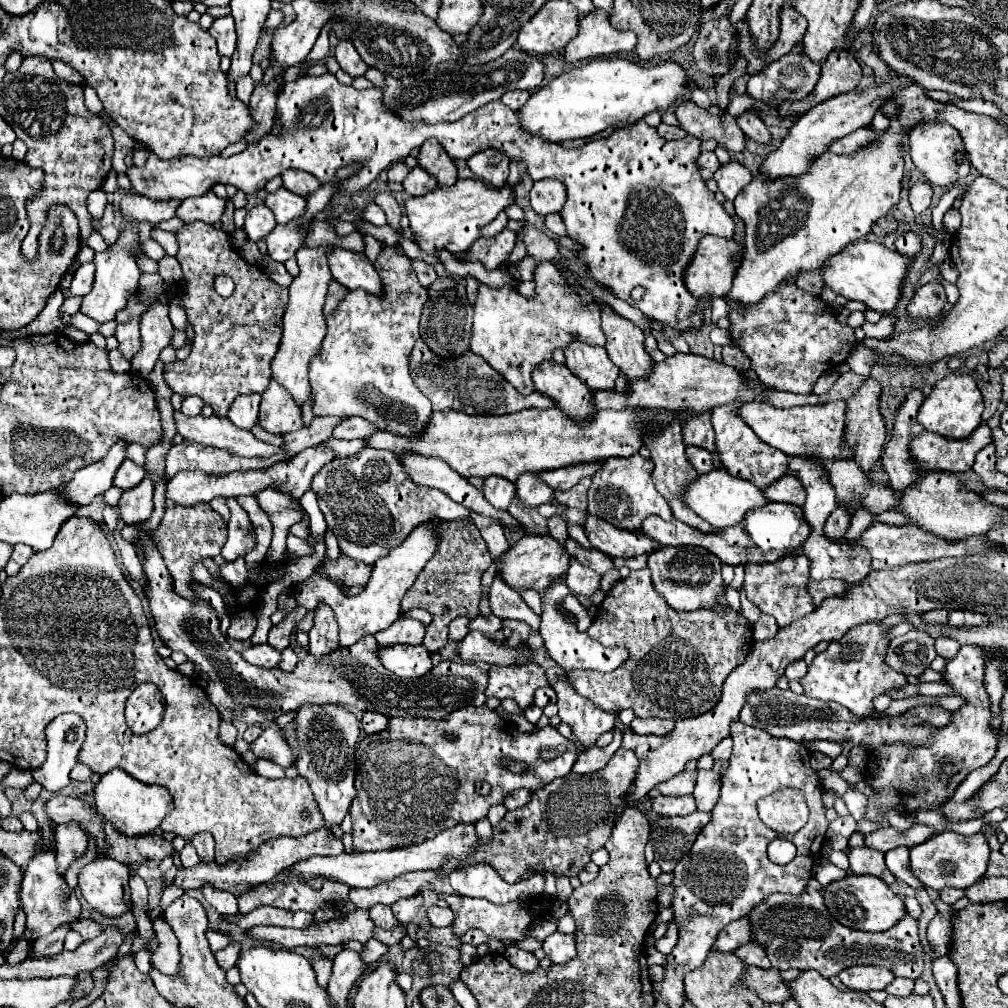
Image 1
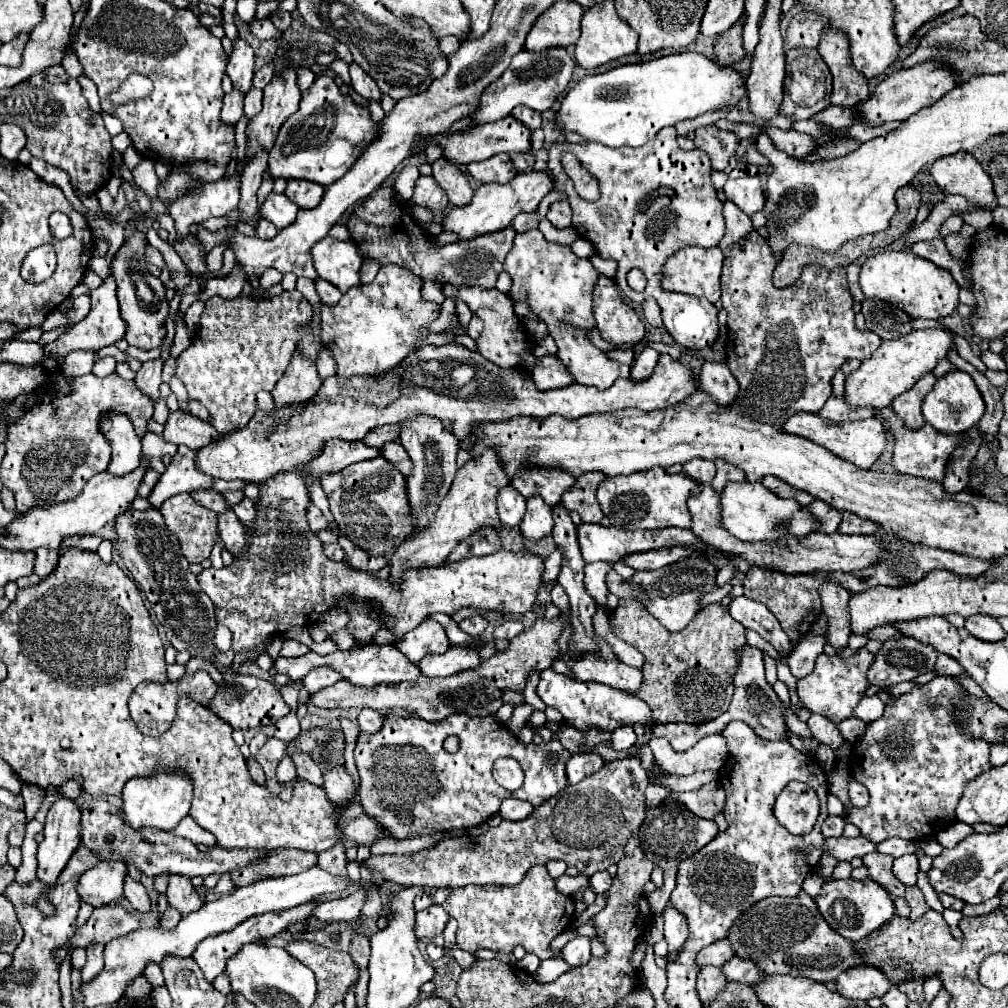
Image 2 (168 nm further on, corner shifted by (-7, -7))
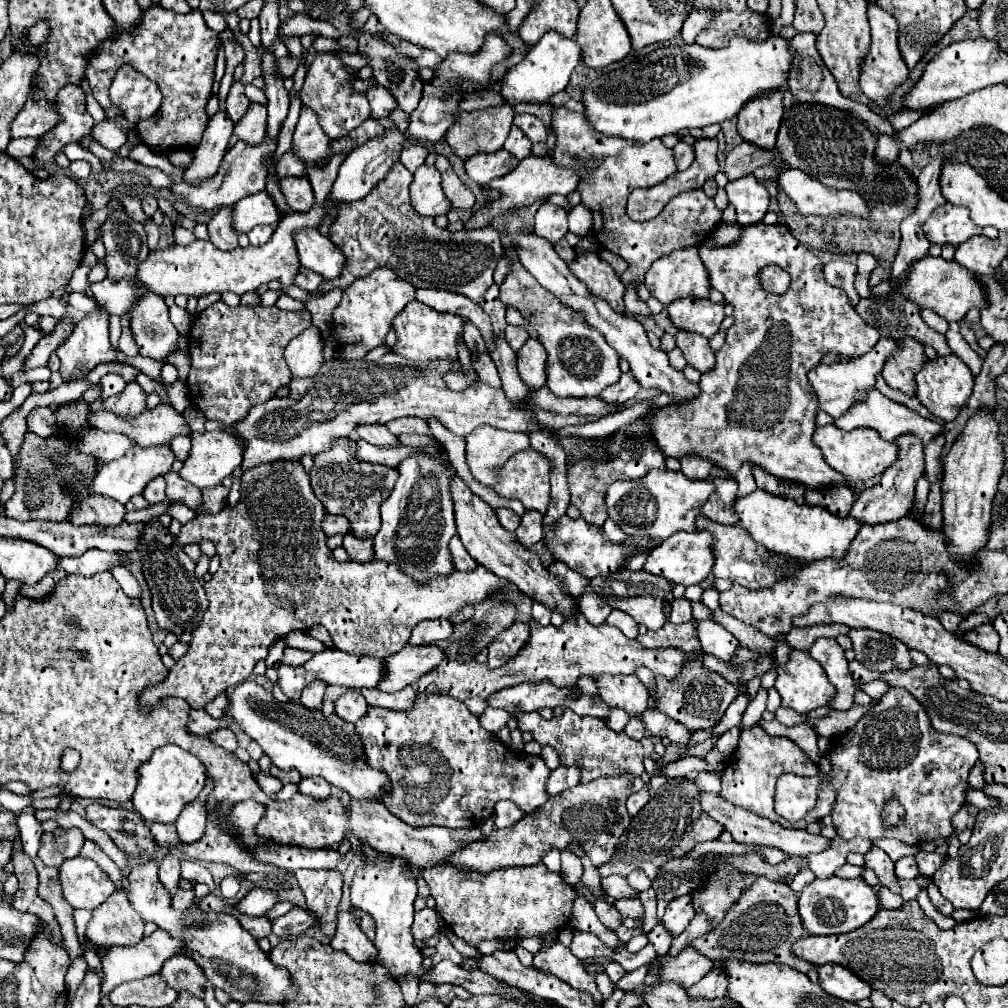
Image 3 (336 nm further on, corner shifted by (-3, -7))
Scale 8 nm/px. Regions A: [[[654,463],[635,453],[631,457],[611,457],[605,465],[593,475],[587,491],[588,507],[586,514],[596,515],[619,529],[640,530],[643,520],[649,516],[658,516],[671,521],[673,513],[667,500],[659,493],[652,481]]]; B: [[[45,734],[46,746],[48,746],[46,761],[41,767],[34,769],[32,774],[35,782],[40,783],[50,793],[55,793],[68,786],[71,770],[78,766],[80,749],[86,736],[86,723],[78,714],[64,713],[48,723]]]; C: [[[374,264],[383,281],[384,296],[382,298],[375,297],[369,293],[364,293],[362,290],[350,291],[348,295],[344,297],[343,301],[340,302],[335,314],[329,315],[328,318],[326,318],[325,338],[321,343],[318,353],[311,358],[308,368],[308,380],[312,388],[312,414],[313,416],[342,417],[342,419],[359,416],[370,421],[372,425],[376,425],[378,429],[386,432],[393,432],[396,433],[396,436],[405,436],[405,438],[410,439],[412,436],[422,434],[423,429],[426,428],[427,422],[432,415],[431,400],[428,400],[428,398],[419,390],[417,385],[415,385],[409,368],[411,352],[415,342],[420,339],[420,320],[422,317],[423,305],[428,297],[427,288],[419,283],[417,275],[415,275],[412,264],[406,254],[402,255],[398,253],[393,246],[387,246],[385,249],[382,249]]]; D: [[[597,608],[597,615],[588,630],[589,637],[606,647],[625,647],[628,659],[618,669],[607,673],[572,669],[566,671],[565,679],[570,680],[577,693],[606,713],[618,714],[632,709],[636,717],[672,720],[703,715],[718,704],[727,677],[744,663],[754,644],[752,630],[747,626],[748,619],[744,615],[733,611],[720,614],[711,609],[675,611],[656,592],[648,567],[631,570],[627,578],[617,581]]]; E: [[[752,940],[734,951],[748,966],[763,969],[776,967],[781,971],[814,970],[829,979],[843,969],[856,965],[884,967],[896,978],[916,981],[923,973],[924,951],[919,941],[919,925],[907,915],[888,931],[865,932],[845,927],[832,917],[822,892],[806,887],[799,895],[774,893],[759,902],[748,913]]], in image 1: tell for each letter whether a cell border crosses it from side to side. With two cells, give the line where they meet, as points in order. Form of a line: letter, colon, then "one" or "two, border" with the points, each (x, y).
A: one
B: one
C: one
D: one
E: two, border (752, 940), (755, 940), (763, 947), (768, 961), (772, 965)

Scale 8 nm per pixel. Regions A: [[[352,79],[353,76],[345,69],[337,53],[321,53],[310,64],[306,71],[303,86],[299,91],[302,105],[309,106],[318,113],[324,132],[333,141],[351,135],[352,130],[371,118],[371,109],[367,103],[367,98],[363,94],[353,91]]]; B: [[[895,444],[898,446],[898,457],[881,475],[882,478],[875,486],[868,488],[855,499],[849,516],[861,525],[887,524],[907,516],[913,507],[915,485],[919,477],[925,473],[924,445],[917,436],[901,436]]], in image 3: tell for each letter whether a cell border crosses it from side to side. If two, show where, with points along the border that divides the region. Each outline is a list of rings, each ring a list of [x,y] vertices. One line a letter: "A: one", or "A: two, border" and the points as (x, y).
A: one
B: one

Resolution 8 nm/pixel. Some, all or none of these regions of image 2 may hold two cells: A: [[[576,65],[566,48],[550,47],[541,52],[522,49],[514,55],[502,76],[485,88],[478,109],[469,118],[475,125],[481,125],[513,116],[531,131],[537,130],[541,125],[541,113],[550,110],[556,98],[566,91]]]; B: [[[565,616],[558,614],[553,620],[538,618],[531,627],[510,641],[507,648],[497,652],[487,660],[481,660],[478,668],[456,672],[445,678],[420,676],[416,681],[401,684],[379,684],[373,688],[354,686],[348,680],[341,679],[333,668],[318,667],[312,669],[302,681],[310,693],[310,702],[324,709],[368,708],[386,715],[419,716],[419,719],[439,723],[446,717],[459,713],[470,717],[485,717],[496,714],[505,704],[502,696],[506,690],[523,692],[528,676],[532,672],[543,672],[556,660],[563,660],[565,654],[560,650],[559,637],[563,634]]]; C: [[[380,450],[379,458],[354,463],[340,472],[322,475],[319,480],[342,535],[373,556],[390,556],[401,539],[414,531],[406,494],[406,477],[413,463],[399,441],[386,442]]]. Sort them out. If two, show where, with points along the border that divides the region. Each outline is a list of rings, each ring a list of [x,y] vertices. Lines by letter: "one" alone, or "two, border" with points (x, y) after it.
A: two, border (540, 113), (531, 107), (518, 105), (510, 113), (511, 115)
B: two, border (340, 679), (325, 687), (310, 695)
C: two, border (381, 457), (387, 459), (405, 477)

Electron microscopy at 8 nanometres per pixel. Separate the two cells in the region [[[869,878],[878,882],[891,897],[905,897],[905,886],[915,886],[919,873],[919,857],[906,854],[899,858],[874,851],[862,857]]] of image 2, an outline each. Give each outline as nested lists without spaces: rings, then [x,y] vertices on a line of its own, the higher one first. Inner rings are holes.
[[[878,851],[862,857],[863,866],[868,869],[870,879],[882,885],[891,894],[891,897],[905,897],[905,884],[897,880],[893,873],[894,859]]]
[[[914,853],[895,858],[893,873],[896,879],[905,886],[915,886],[919,873],[919,857],[916,857],[916,853]]]

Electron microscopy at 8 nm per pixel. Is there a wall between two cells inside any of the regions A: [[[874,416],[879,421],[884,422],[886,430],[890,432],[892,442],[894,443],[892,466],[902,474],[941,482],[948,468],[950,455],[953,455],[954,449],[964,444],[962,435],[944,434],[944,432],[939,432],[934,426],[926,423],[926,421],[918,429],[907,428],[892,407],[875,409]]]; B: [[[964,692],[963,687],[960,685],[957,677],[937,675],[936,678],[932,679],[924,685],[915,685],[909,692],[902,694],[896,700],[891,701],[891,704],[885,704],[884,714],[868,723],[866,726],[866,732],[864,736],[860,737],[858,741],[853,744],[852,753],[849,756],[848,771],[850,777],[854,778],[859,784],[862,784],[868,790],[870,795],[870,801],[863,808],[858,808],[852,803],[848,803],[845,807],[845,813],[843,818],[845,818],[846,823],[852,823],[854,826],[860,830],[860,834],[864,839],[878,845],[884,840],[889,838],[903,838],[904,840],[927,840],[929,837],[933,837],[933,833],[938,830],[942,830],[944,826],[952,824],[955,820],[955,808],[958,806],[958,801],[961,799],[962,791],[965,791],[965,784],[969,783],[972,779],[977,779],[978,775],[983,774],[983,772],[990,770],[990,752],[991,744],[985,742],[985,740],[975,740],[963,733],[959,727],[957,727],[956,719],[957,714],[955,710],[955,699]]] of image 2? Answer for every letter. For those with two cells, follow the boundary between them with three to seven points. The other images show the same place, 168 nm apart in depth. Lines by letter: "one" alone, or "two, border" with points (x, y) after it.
A: one
B: one

